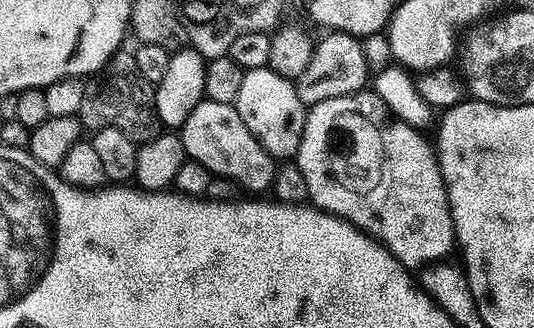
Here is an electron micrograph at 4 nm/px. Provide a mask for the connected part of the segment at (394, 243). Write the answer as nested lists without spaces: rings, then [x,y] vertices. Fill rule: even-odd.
[[[363,89],[354,95],[332,97],[332,101],[309,104],[304,121],[304,137],[296,162],[308,185],[308,200],[319,211],[348,221],[378,240],[407,269],[437,264],[456,247],[454,222],[446,186],[438,169],[435,148],[421,130],[413,128],[390,111],[373,90]]]

